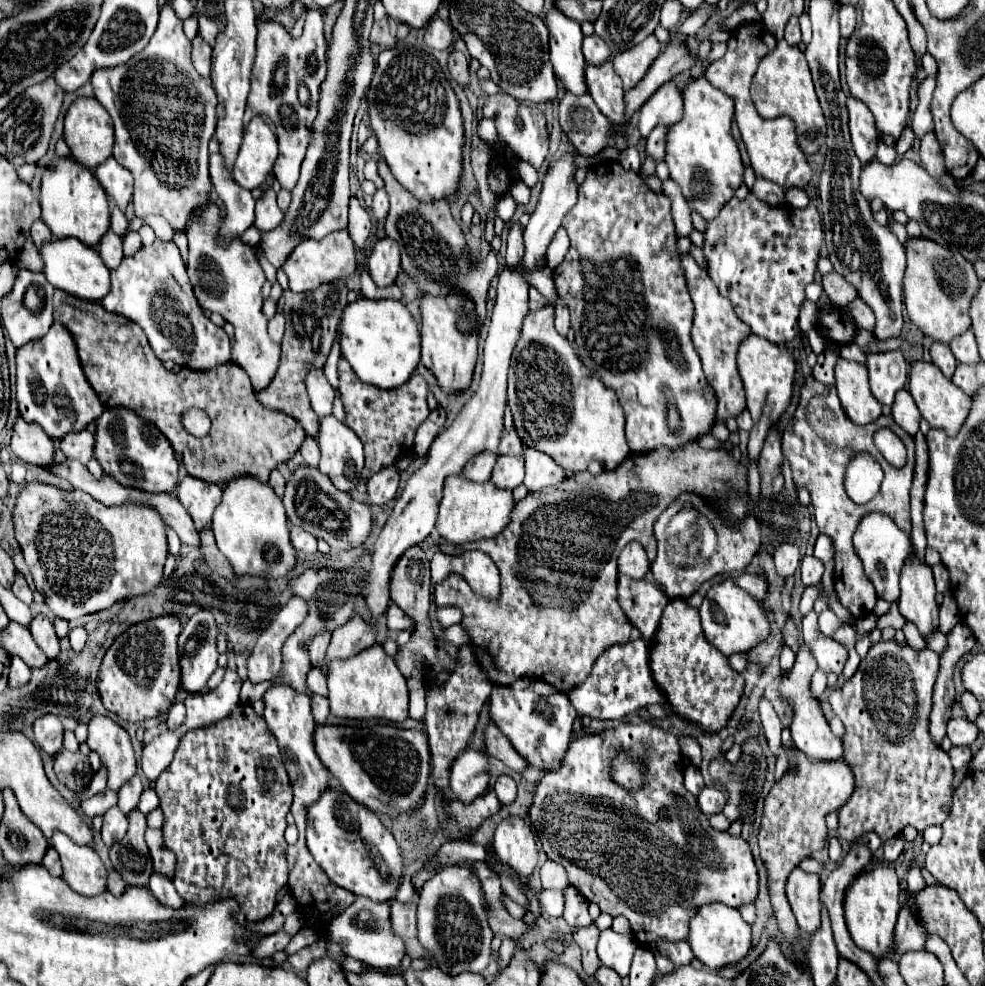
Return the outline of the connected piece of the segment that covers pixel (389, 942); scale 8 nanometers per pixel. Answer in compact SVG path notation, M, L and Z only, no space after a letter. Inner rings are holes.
M358 897L356 903L346 909L346 917L332 923L332 935L326 935L326 939L342 945L348 957L360 959L374 969L396 969L406 955L402 939L392 931L390 925L390 905L374 903L366 897Z

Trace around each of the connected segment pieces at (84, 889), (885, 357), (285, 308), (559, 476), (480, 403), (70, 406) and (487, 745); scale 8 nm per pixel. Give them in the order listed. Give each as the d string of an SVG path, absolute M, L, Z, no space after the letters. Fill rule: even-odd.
M54 833L52 845L60 855L64 867L64 881L72 891L84 897L94 897L106 891L108 871L92 847L82 847L66 839L64 833Z
M900 351L890 353L866 353L870 387L874 397L882 405L892 405L896 391L906 387L908 365Z
M336 281L330 285L322 285L310 293L292 293L290 289L286 289L282 291L282 297L278 299L278 311L286 317L286 333L282 339L282 359L270 387L256 393L256 399L268 409L284 411L286 415L294 417L304 427L306 435L310 435L312 439L318 439L320 417L310 407L304 379L310 373L310 369L324 367L336 339L342 311L346 307L346 295L348 295L346 283Z
M526 449L526 479L524 485L528 491L540 491L554 483L566 479L566 471L546 453L536 449Z
M504 269L498 279L498 297L496 307L490 319L490 329L484 345L484 369L482 379L478 385L478 391L474 397L464 405L456 421L446 427L436 441L430 447L430 453L424 461L424 465L408 479L404 493L396 499L396 505L380 533L380 537L374 543L374 555L372 563L364 575L364 587L362 597L370 611L370 623L376 623L376 619L388 609L390 605L390 581L392 571L398 559L404 555L406 549L422 543L434 529L436 513L438 513L438 499L444 489L444 483L450 475L456 475L462 471L462 467L478 455L484 449L498 451L500 433L502 433L502 419L504 419L504 405L506 405L506 375L510 367L510 355L514 351L514 345L520 337L520 327L524 317L528 315L528 283L524 281L524 275L518 269Z
M54 323L48 335L44 335L40 341L20 347L16 353L16 367L20 415L26 423L36 421L52 439L62 439L62 435L82 431L86 425L96 421L98 415L102 415L104 405L90 387L76 353L76 343L62 323ZM36 387L40 387L40 393L34 391Z
M490 723L486 727L484 733L484 751L492 757L498 757L506 767L510 767L516 773L524 773L524 769L528 767L528 763L518 755L518 751L514 751L512 743L502 735L502 731L498 731L498 727L494 723Z

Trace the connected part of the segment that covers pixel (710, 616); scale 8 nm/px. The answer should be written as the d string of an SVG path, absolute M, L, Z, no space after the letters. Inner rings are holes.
M726 579L706 593L704 603L700 605L700 617L706 639L726 657L734 653L748 653L770 635L770 621L762 605L752 595L746 595L746 591L736 587L732 579Z

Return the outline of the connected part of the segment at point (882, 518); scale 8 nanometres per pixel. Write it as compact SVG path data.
M870 513L870 515L864 515L860 519L860 523L854 531L854 549L856 549L856 555L860 557L860 561L864 565L868 579L876 587L876 595L888 603L898 601L898 597L900 597L900 585L898 585L900 571L902 571L904 563L914 553L910 537L904 531L900 531L888 515Z

